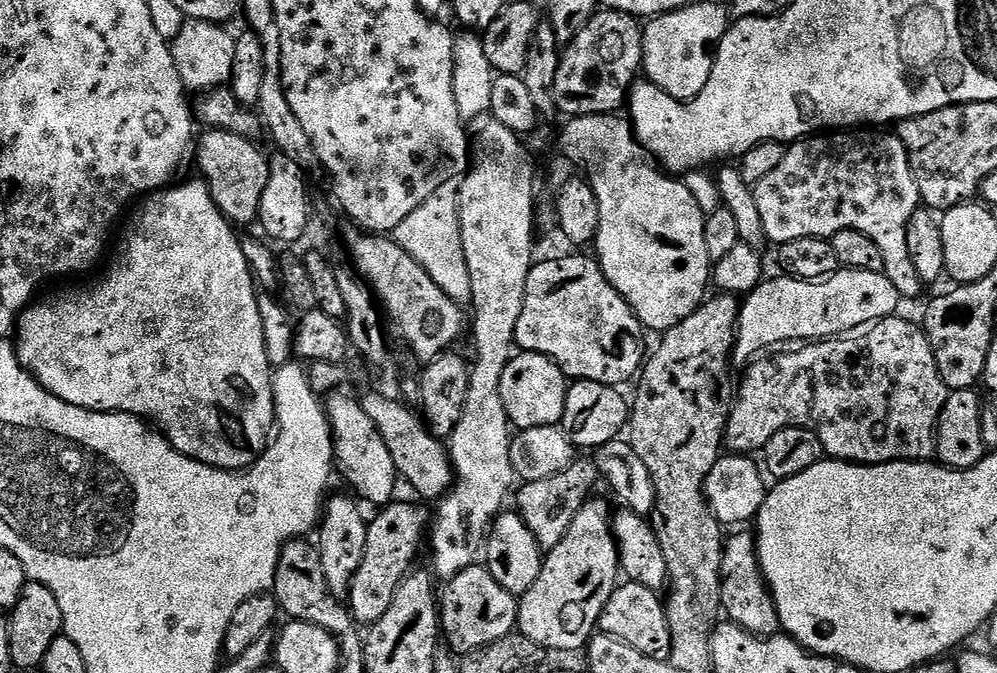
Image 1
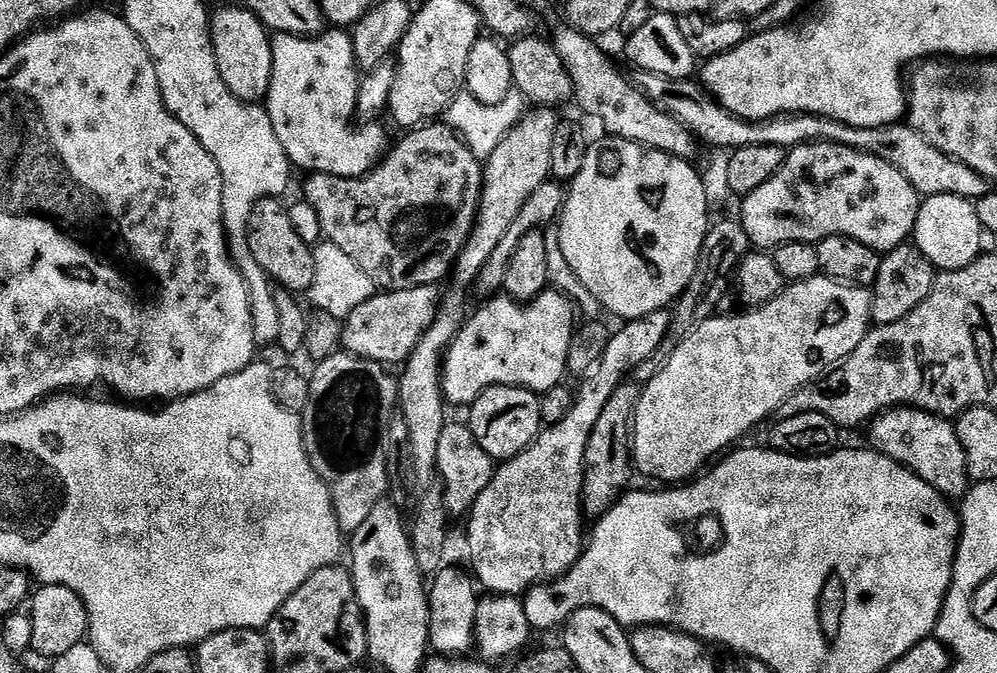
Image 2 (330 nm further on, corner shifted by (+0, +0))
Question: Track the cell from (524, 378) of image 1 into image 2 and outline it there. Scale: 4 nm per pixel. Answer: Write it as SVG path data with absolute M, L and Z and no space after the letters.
M498 386L487 388L470 406L472 412L466 417L474 438L486 454L496 462L513 460L522 450L526 450L542 431L540 418L540 396L528 388Z

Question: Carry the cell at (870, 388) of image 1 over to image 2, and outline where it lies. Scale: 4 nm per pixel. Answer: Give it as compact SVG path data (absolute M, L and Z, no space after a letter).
M901 406L881 412L867 425L866 431L871 451L889 456L910 471L916 472L918 478L934 486L934 490L947 496L949 501L959 501L968 491L970 481L966 466L966 450L962 450L962 442L958 442L956 425L951 419L936 416L933 412L924 412L921 408Z

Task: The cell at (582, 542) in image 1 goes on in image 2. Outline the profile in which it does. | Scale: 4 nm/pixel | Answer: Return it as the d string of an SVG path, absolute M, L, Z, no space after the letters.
M639 383L620 384L618 390L614 390L610 402L606 402L590 434L590 442L586 446L586 458L584 459L584 503L582 505L589 517L599 518L611 510L613 504L624 495L629 487L628 479L634 476L632 420L636 416L641 391Z

